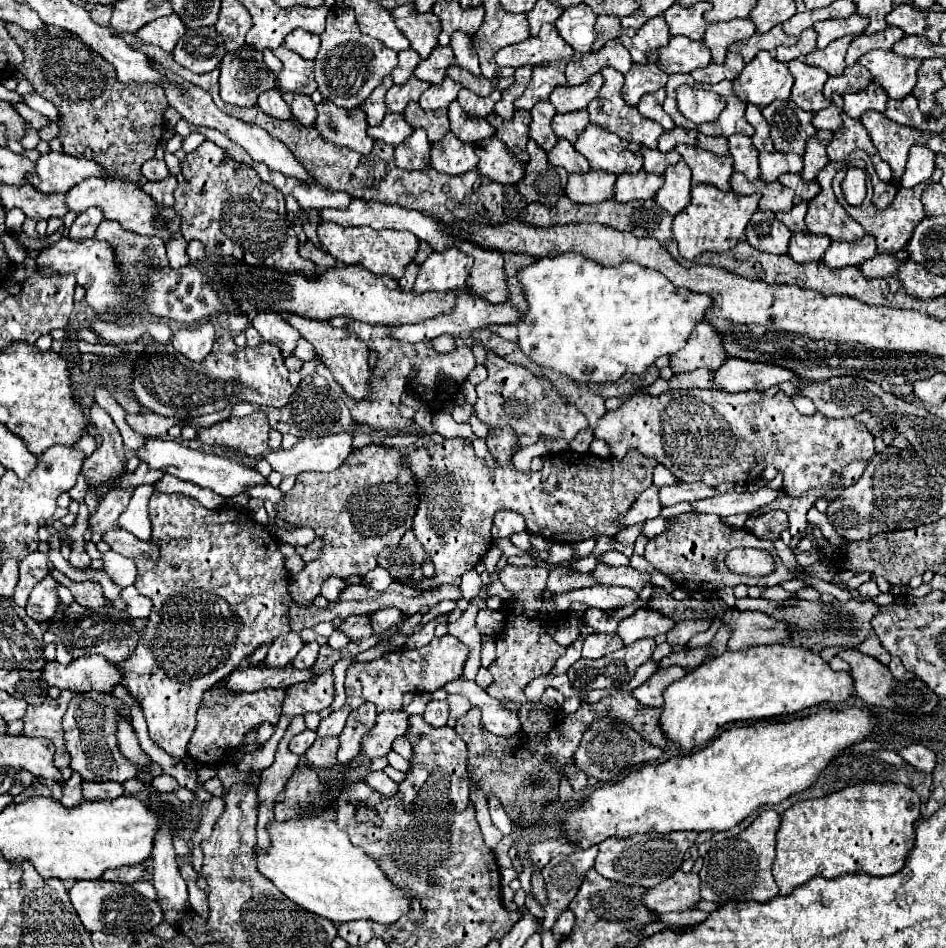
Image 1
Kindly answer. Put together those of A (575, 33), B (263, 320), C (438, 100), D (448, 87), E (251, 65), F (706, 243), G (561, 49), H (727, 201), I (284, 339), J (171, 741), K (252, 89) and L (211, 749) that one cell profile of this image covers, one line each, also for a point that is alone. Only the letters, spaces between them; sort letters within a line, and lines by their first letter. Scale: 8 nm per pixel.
A
B I
C D
E K
F H
G
J
L

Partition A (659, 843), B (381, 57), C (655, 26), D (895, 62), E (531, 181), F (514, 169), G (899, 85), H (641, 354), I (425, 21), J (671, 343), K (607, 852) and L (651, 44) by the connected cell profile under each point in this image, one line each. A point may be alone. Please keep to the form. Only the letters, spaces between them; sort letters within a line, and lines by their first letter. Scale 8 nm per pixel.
A K
B
C L
D G
E
F
H J
I

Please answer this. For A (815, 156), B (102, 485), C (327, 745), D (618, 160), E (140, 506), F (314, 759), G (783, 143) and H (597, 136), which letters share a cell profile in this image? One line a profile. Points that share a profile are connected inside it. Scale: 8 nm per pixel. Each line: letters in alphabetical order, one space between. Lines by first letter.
A
B
C F
D H
E
G

